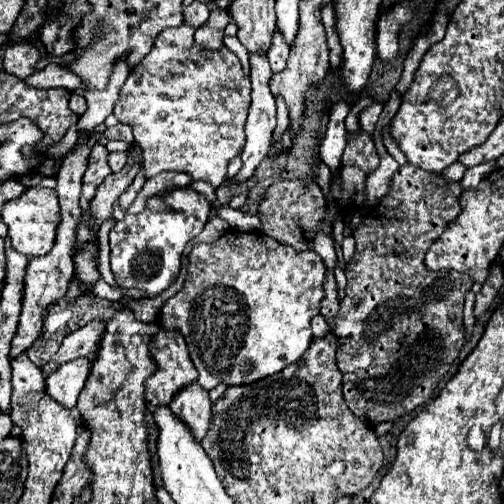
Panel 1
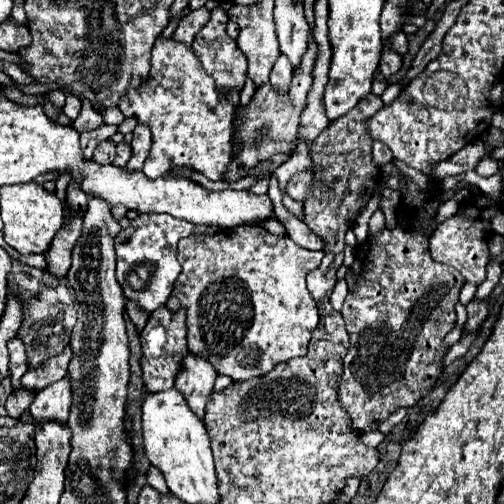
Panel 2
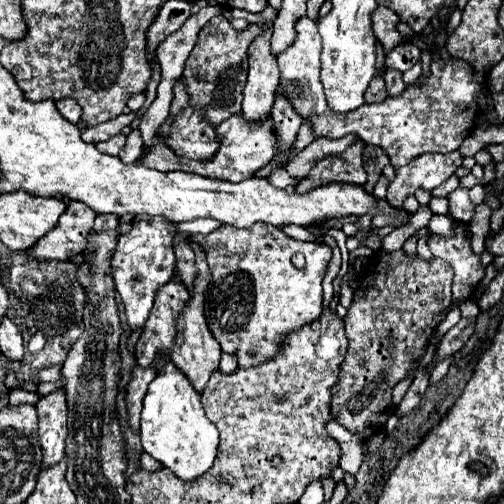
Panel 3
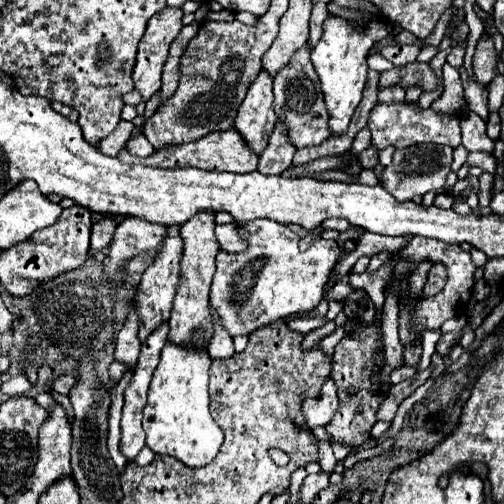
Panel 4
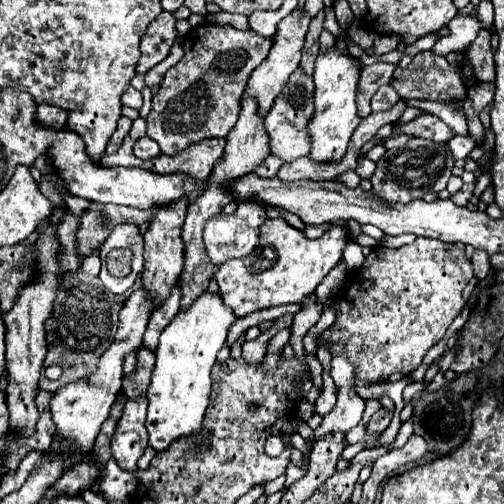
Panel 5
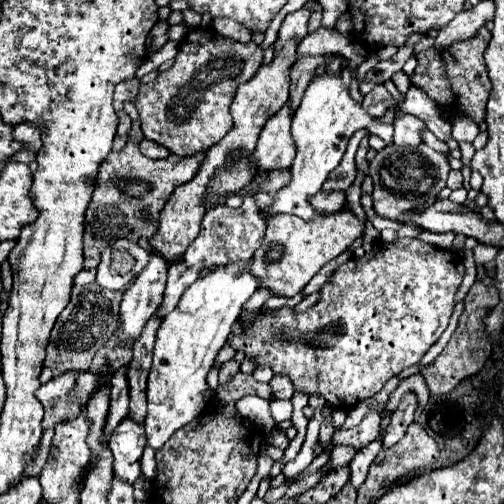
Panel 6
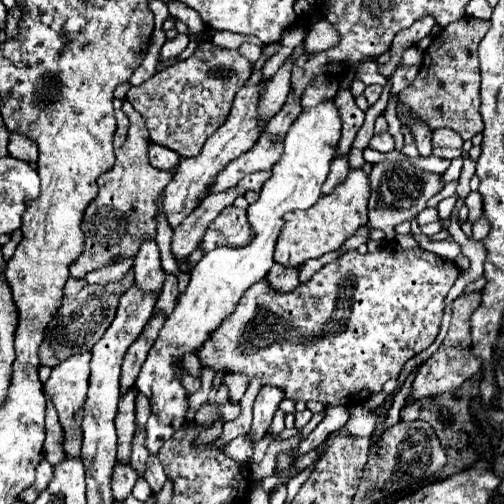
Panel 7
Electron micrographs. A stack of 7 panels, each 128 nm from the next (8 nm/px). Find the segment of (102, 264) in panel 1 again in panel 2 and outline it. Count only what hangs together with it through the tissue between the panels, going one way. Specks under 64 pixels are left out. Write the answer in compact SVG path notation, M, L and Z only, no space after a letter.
M126 300L126 314L130 316L130 320L132 320L134 326L138 328L138 330L144 328L146 318L148 318L148 312L146 312L146 310L142 310L138 304Z

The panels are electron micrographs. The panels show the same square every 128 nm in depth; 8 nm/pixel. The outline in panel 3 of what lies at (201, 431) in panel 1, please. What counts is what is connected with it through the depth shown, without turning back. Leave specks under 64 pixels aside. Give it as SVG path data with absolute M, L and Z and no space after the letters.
M196 246L194 252L196 252L198 276L196 276L196 284L194 284L194 294L188 300L186 308L182 310L182 314L178 318L178 336L176 336L176 342L174 342L174 348L172 348L172 364L180 372L184 372L184 376L188 376L188 380L190 380L190 384L194 384L196 392L202 392L204 384L210 380L212 372L218 368L222 352L220 352L220 344L210 334L210 330L206 326L206 320L204 320L204 290L206 290L206 286L210 282L210 270L208 270L202 248Z

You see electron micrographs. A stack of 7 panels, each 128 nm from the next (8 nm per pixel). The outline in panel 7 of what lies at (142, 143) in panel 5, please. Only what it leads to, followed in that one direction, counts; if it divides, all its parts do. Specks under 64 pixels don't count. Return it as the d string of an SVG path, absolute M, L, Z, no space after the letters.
M150 144L148 148L148 158L150 158L150 164L156 166L156 168L162 168L162 170L170 170L178 164L178 154L172 152L170 148L164 148L164 146L158 146L158 144Z

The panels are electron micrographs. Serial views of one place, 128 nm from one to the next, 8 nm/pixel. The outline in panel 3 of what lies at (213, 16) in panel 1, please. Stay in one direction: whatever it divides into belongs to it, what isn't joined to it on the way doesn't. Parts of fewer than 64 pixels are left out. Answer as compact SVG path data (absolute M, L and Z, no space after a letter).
M222 14L214 16L200 30L198 42L186 60L182 80L188 92L192 94L192 106L200 106L206 118L216 126L240 112L242 90L248 76L248 44L260 32L262 32L262 26L258 24L250 24L244 32L236 32Z

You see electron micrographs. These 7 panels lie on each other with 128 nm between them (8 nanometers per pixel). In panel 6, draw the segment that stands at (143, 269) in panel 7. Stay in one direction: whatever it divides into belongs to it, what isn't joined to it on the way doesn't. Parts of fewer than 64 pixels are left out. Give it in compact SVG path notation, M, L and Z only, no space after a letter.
M150 256L148 266L136 276L134 284L130 284L130 288L124 292L122 304L120 304L120 328L118 328L118 344L116 348L112 348L112 352L108 352L108 360L112 364L112 374L126 366L132 360L132 344L140 338L144 324L150 320L150 316L156 314L162 296L164 296L164 286L166 286L166 272L168 272L168 264L164 260L160 260L158 256Z

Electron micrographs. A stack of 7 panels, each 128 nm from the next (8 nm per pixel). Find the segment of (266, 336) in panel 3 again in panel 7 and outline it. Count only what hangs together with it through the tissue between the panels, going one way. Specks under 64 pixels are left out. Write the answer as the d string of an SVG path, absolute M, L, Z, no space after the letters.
M350 170L348 178L336 186L336 190L328 196L322 196L316 206L306 212L288 212L284 214L284 228L280 230L280 238L274 248L274 262L284 268L302 268L306 260L320 258L326 252L338 250L350 236L356 234L360 226L368 222L368 196L370 182L364 170Z

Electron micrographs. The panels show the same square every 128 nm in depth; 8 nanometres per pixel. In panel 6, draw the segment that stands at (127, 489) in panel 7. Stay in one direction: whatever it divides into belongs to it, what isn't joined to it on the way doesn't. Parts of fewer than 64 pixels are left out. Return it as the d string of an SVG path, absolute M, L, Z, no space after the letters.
M126 418L110 436L110 448L114 456L114 474L124 482L134 482L140 472L140 458L146 446L144 426Z

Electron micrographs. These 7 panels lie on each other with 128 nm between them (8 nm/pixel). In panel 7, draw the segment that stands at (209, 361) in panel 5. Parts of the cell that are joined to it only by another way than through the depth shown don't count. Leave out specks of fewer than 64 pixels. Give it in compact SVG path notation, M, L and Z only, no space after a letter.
M334 100L322 102L314 108L304 108L300 112L300 116L294 120L294 124L290 126L286 138L284 138L284 154L282 160L272 168L272 178L264 184L260 198L248 206L248 222L254 228L254 240L244 246L244 248L216 248L212 252L208 252L206 256L202 256L202 260L196 264L196 268L192 270L192 278L190 284L186 288L186 292L178 298L178 304L174 308L174 312L166 318L160 336L156 338L156 342L152 344L146 362L142 364L142 370L136 378L136 386L140 388L142 394L146 394L146 398L150 400L150 418L146 422L146 448L150 454L158 454L160 446L164 444L164 440L168 440L184 422L186 422L186 412L190 408L188 404L188 390L182 386L180 376L178 376L178 368L184 372L182 368L182 358L188 352L198 352L204 342L208 340L208 336L212 336L210 332L220 328L220 324L230 316L230 312L234 312L236 304L240 302L242 294L256 282L260 282L268 270L272 268L274 260L274 246L276 246L276 238L280 234L282 228L282 214L292 212L292 210L308 210L310 206L316 204L316 200L320 198L320 188L328 176L330 170L330 162L336 156L336 146L340 140L340 130L342 130L342 120L340 120L340 112L334 106Z

